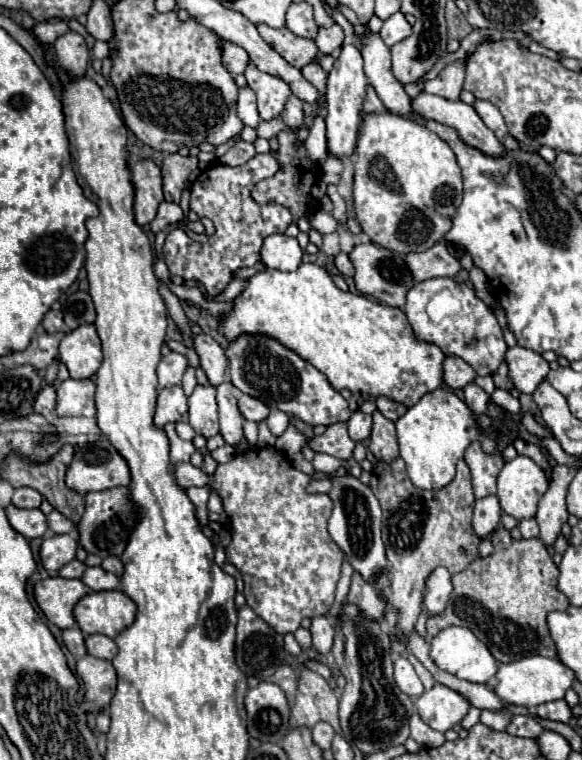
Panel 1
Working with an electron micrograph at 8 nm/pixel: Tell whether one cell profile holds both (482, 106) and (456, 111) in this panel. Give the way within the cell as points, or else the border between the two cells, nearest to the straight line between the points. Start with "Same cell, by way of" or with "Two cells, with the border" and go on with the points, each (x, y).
Two cells, with the border (473, 105), (485, 126), (490, 128), (501, 141)

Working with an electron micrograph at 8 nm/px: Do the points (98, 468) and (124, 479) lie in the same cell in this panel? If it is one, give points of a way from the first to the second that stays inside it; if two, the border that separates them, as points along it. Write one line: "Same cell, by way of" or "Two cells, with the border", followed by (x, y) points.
Same cell, by way of (109, 469)

